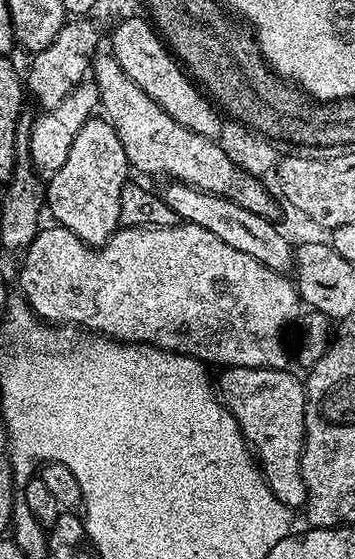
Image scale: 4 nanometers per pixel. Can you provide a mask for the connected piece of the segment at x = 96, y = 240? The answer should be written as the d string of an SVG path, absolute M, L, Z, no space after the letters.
M95 115L88 120L77 137L73 140L73 145L69 150L69 157L62 164L61 169L49 177L46 182L46 208L53 216L54 224L63 225L77 239L81 239L86 245L101 246L107 242L120 228L119 216L121 215L121 191L123 186L128 184L129 166L125 147L121 147L121 139L117 139L117 131L112 127L110 121L102 116Z

